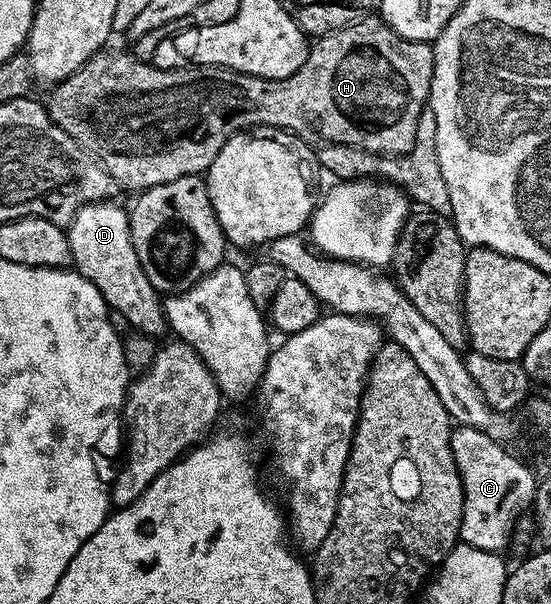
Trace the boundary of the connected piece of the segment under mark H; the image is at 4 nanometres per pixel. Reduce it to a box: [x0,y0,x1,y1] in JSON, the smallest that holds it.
[46,18,434,190]

